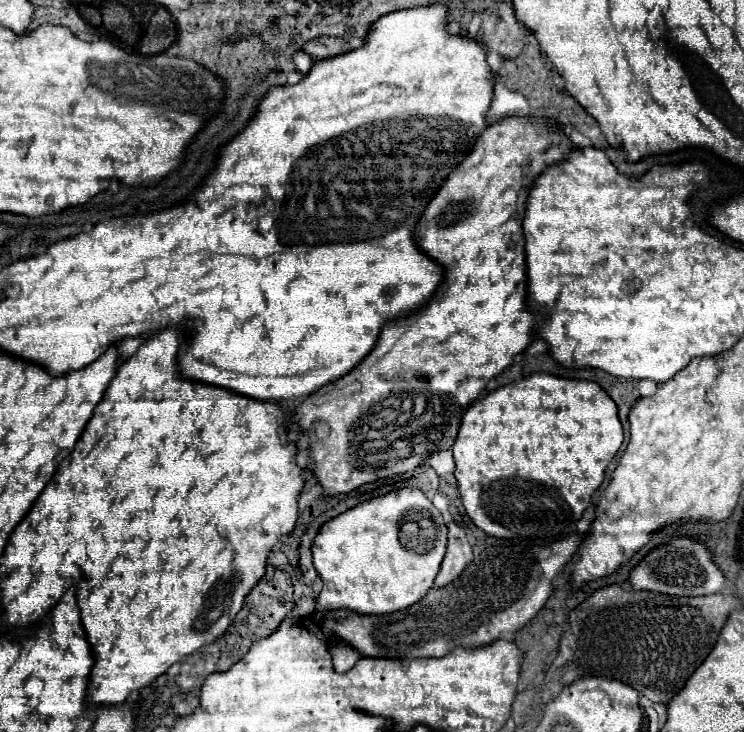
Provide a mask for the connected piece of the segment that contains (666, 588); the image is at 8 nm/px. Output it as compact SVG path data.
M690 538L670 540L666 546L652 550L630 574L634 590L654 590L672 596L700 596L718 592L724 586L724 574L712 562L712 554L706 546Z

